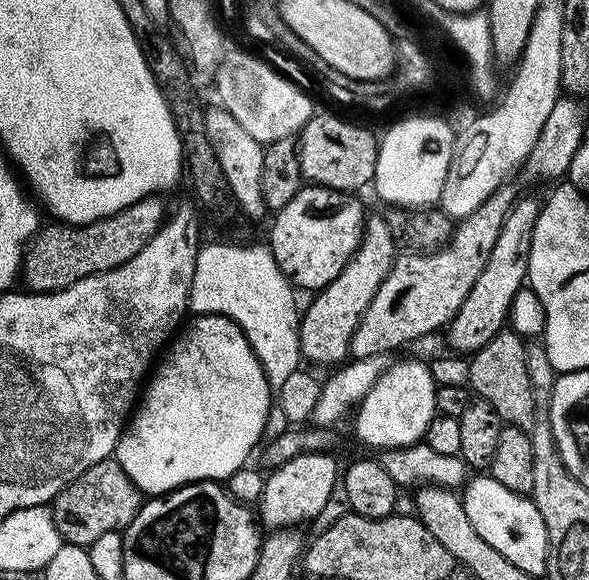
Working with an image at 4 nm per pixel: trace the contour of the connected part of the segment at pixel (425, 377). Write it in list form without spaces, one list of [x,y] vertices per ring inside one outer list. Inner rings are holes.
[[[408,358],[398,363],[397,360],[390,362],[356,408],[357,435],[369,447],[410,447],[412,443],[422,442],[427,425],[431,425],[433,416],[437,414],[437,382],[420,358]]]

